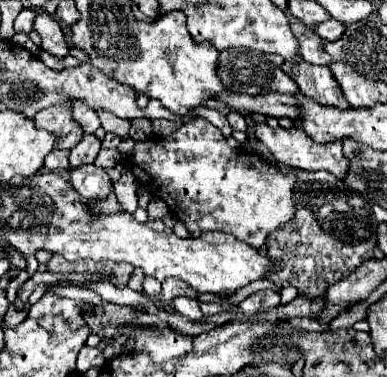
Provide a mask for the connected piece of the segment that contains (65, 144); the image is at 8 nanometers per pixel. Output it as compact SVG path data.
M49 106L33 116L37 128L47 130L57 138L57 148L71 150L83 136L83 130L71 118L71 106Z

